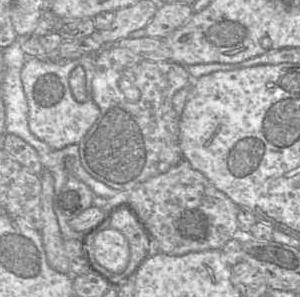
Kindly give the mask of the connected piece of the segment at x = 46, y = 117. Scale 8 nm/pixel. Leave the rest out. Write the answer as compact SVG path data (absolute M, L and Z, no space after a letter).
M86 55L74 60L56 61L48 58L27 58L21 80L28 103L30 131L52 149L78 144L100 116L99 107L92 100L78 102L72 94L69 77L73 69L81 66L85 71L86 88L91 94L91 81L95 74L95 58Z

